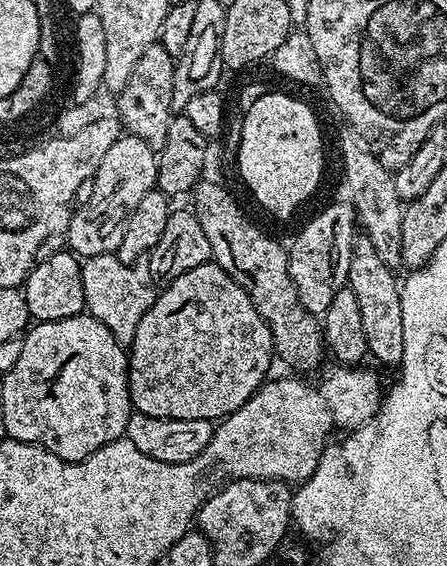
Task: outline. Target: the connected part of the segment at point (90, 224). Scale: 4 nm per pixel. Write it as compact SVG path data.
M125 133L102 156L96 175L92 178L94 192L84 206L73 213L66 231L67 249L81 259L93 258L99 254L115 254L122 244L124 223L138 208L146 192L157 189L156 160L158 154L150 144Z

